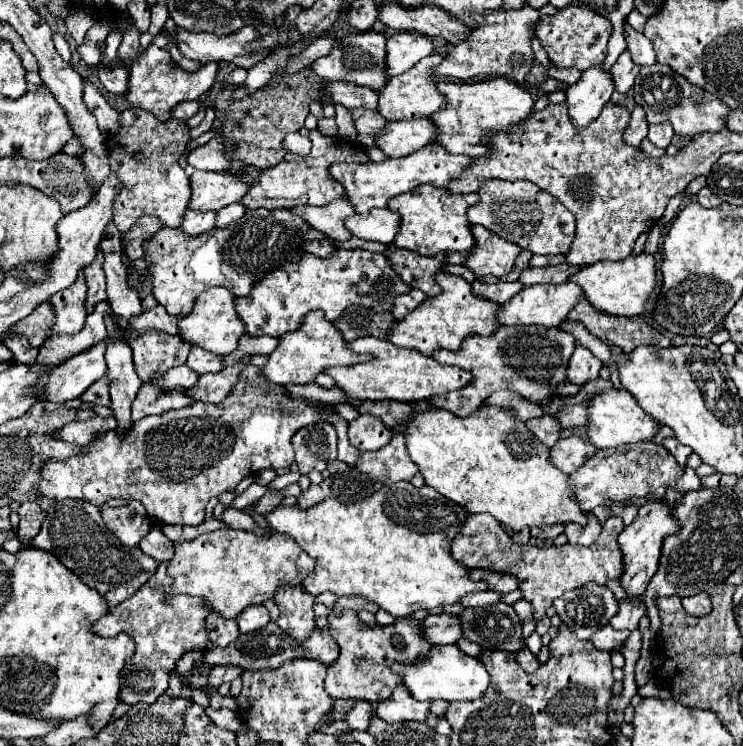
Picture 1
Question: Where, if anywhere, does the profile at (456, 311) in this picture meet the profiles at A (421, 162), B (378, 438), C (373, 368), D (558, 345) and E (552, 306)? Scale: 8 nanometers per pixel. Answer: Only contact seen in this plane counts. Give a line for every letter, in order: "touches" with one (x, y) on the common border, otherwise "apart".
A: apart
B: apart
C: touches (407, 348)
D: touches (463, 340)
E: touches (496, 314)

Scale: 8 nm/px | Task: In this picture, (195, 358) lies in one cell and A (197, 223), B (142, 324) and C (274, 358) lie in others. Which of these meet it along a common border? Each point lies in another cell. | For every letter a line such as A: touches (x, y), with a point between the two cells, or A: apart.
A: apart
B: apart
C: apart

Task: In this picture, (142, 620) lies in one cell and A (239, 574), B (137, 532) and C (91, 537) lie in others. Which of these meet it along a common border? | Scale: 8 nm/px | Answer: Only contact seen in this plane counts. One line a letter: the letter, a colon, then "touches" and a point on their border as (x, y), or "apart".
A: touches (181, 595)
B: apart
C: touches (137, 589)

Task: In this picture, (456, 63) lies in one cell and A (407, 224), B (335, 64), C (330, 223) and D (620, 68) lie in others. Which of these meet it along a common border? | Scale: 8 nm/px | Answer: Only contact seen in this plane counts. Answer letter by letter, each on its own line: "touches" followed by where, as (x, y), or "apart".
A: apart
B: apart
C: apart
D: apart

